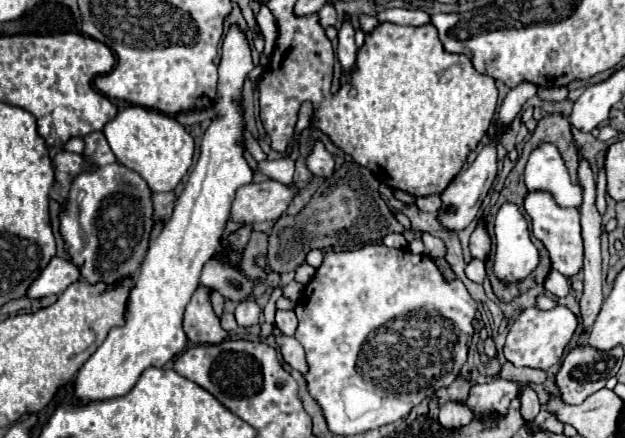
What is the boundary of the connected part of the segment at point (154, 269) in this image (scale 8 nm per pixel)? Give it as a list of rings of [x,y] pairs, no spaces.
[[[230,29],[224,37],[222,61],[218,65],[220,85],[214,109],[220,117],[212,121],[204,133],[198,163],[176,203],[170,223],[150,245],[148,255],[142,261],[140,275],[130,291],[126,325],[114,327],[104,343],[80,367],[74,379],[74,401],[108,401],[112,397],[122,397],[132,389],[132,385],[136,385],[146,367],[162,367],[188,345],[188,339],[182,331],[184,307],[200,283],[204,263],[220,247],[220,237],[224,235],[224,225],[228,221],[236,189],[254,181],[252,169],[238,147],[238,143],[244,139],[240,93],[242,83],[252,67],[254,63],[246,35],[238,29]]]

